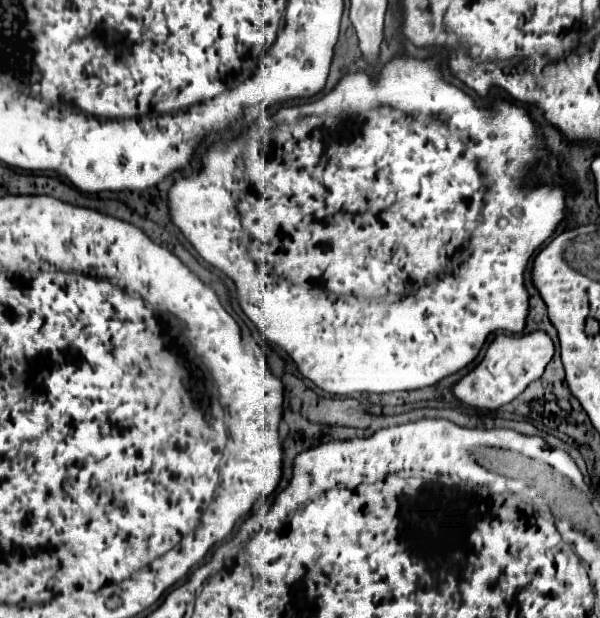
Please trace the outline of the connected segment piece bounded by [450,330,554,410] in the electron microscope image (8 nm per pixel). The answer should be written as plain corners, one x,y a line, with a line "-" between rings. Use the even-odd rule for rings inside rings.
534,330
526,336
496,334
496,338
488,346
486,356
464,378
460,378
450,388
450,392
468,406
496,410
512,402
518,394
522,394
530,382
538,380
546,364
552,360
552,356
554,356
554,342
550,334
544,330

